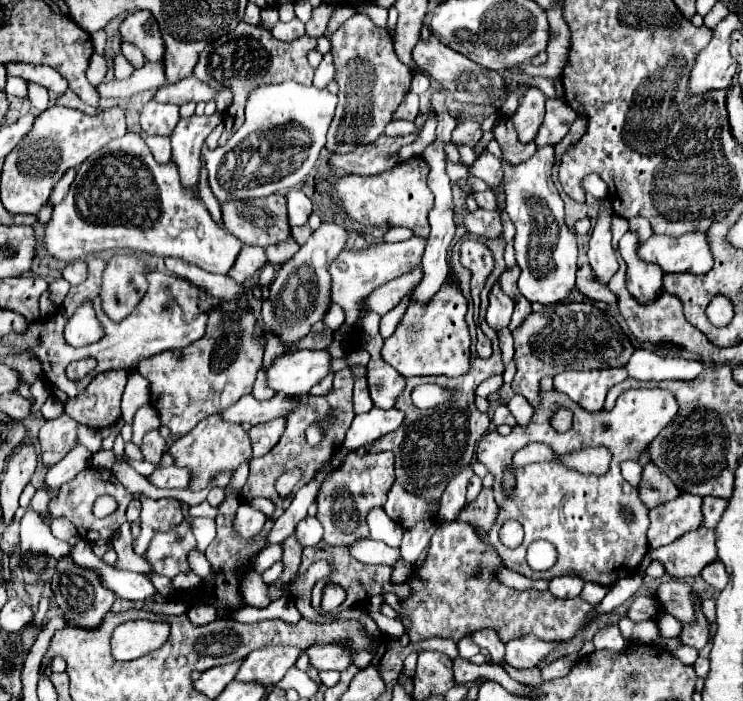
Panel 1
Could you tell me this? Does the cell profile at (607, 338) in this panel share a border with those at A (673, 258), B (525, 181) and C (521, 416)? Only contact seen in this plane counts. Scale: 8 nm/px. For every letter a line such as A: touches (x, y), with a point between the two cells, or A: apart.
A: apart
B: touches (552, 305)
C: touches (526, 399)

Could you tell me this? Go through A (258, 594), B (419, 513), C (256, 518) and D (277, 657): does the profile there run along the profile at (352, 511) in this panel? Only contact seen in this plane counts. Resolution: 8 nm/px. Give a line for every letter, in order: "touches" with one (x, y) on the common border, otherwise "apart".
A: apart
B: touches (387, 493)
C: apart
D: apart

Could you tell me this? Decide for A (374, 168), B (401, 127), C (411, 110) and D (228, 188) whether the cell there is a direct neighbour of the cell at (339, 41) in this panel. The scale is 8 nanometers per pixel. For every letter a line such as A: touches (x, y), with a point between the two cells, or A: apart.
A: touches (357, 147)
B: touches (387, 125)
C: touches (398, 106)
D: touches (331, 122)

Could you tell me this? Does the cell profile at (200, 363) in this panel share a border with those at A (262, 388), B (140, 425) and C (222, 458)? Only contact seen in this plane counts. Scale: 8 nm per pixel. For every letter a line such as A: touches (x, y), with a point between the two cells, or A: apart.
A: touches (255, 379)
B: touches (157, 412)
C: touches (199, 423)

